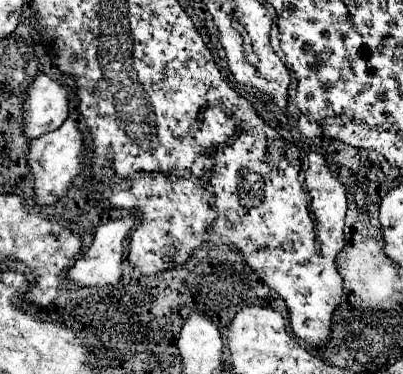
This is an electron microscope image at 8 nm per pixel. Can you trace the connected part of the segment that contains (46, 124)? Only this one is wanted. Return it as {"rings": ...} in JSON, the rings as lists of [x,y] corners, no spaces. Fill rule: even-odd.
{"rings":[[[40,73],[26,89],[22,131],[32,141],[58,129],[68,117],[68,93],[48,75]]]}

